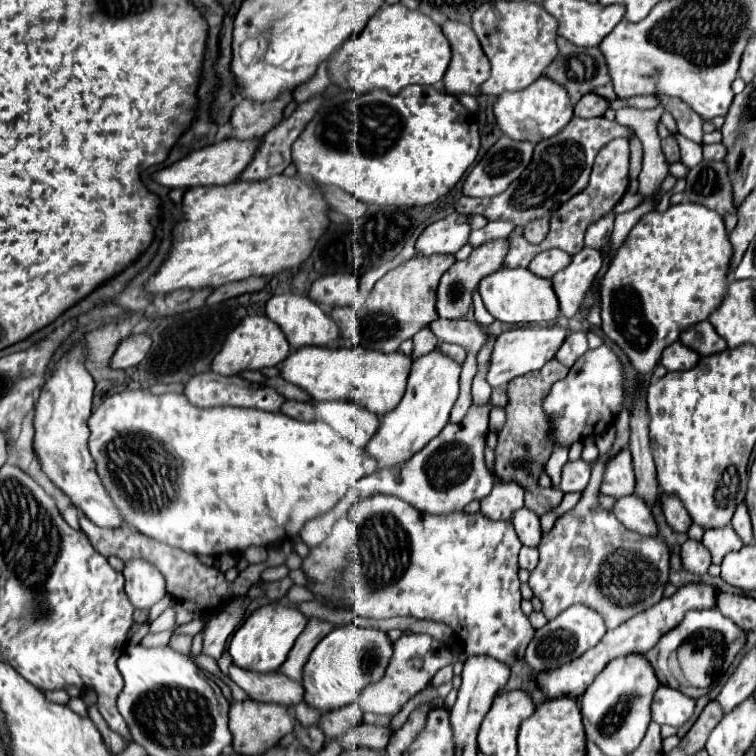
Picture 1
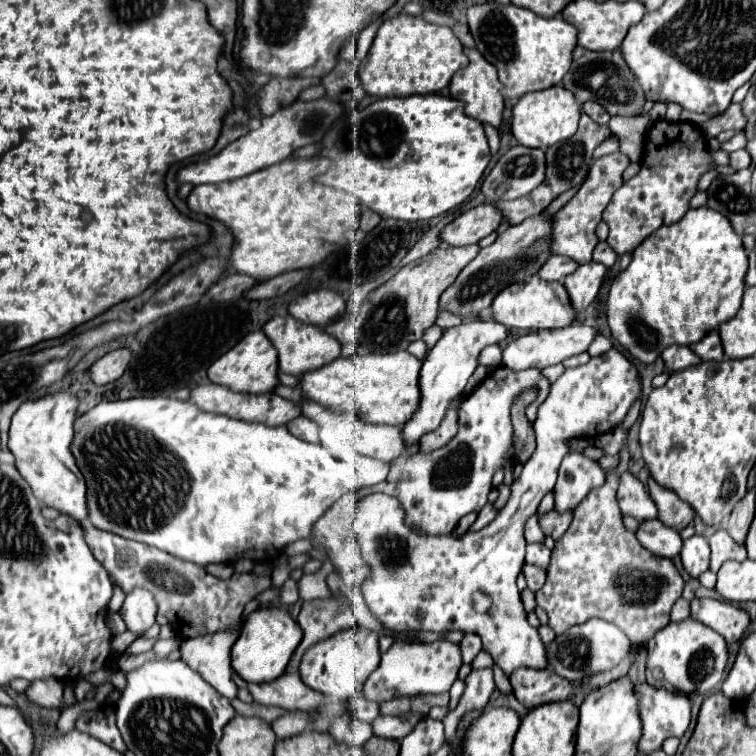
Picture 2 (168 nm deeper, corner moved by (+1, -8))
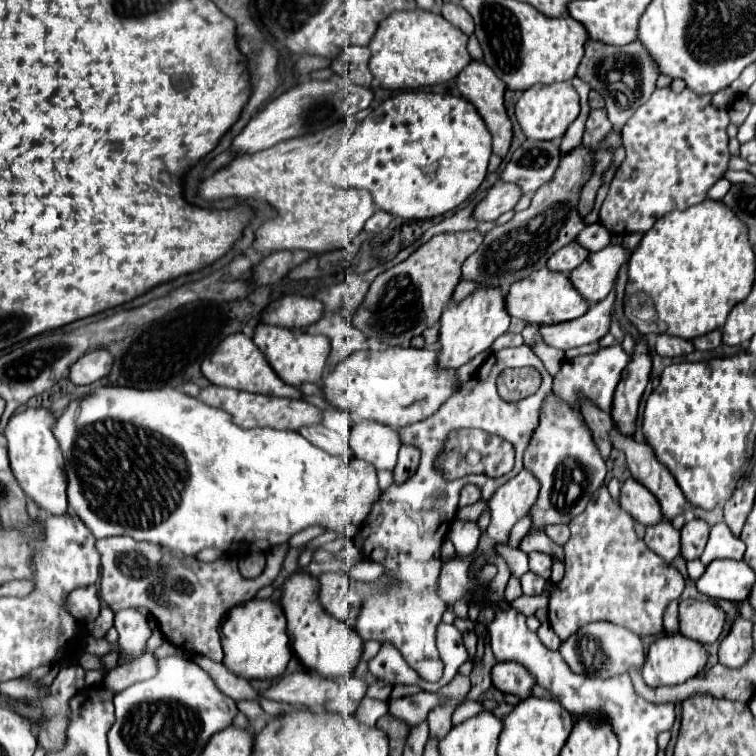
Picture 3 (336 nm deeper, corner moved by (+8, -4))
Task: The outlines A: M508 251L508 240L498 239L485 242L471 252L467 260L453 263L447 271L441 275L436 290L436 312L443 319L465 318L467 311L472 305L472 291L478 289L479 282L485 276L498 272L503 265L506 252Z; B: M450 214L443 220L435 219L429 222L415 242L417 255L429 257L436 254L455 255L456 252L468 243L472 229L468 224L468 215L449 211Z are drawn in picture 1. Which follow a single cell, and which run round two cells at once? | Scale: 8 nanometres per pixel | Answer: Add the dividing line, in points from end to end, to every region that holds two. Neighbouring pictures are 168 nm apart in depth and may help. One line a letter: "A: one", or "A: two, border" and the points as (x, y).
A: one
B: one

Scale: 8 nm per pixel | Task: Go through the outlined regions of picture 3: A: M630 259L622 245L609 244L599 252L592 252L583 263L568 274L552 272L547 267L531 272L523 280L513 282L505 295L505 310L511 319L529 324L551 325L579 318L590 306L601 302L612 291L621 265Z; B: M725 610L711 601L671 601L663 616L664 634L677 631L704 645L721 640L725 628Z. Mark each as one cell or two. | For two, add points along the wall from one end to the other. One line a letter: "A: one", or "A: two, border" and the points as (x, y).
A: two, border (568, 274), (568, 279), (576, 291), (590, 305)
B: two, border (678, 601), (677, 616), (678, 630)

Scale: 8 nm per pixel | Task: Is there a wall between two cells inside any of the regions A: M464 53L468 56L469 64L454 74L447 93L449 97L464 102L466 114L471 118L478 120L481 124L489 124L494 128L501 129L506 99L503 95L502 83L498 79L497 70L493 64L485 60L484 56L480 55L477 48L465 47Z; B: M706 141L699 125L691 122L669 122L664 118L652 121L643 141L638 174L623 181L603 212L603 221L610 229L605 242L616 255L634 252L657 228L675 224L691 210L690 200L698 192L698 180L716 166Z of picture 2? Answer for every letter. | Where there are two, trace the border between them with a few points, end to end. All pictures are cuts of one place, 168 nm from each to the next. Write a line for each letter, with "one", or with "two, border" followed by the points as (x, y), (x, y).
A: one
B: one

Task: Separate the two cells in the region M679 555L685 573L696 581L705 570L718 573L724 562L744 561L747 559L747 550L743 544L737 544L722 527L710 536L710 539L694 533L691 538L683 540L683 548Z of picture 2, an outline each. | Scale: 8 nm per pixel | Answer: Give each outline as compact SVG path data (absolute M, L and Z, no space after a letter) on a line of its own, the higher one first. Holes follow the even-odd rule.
M722 527L708 539L711 558L709 570L718 573L720 566L727 561L742 562L747 559L747 550L743 544L737 544L736 540Z
M694 533L691 538L683 540L683 548L679 555L685 573L696 581L702 572L709 569L711 549L708 539Z

